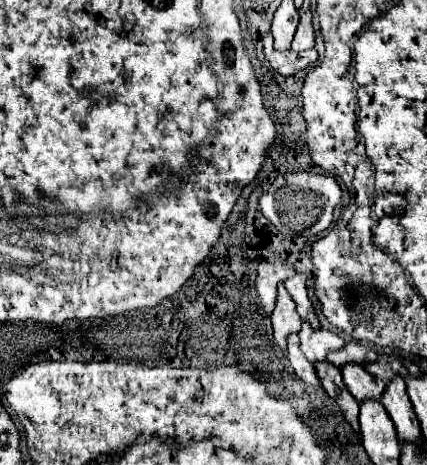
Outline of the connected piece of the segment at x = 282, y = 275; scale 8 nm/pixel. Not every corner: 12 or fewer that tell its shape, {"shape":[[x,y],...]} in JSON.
{"shape":[[260,261],[256,291],[266,315],[276,303],[280,281],[296,273],[284,263]]}

